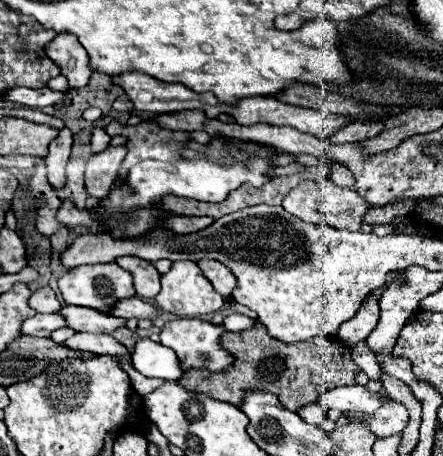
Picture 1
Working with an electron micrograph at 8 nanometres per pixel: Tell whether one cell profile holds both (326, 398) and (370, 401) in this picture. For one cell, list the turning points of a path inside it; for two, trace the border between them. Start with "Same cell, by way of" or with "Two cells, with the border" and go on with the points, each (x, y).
Same cell, by way of (355, 399)

